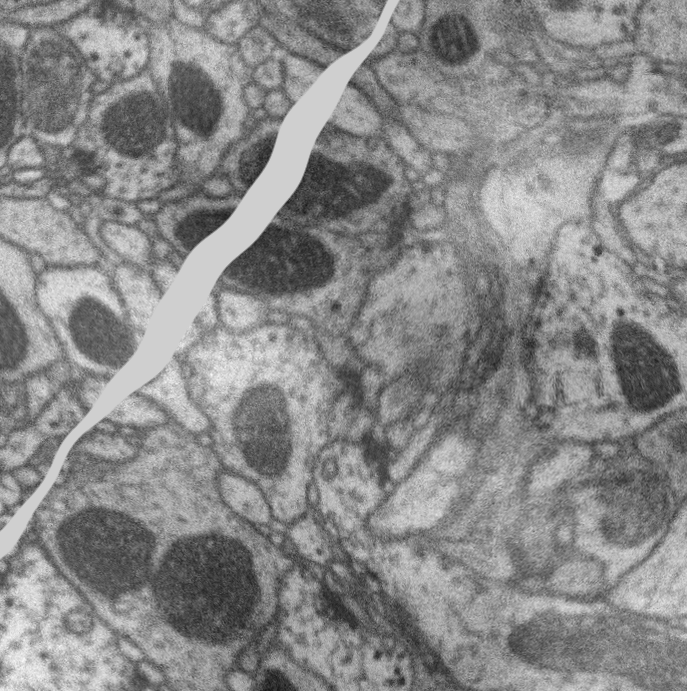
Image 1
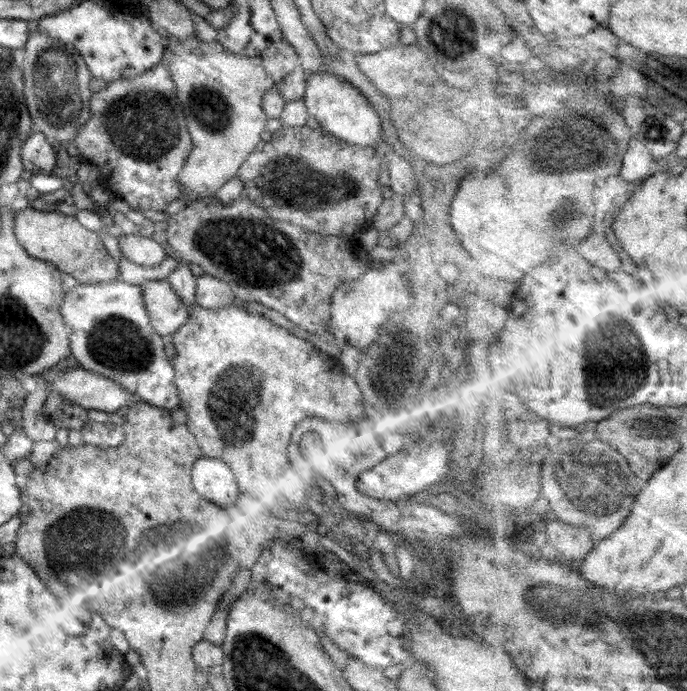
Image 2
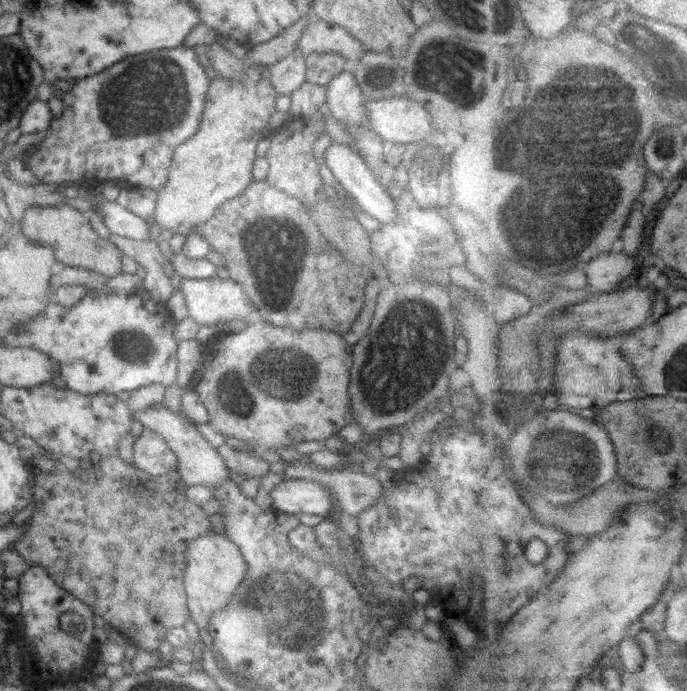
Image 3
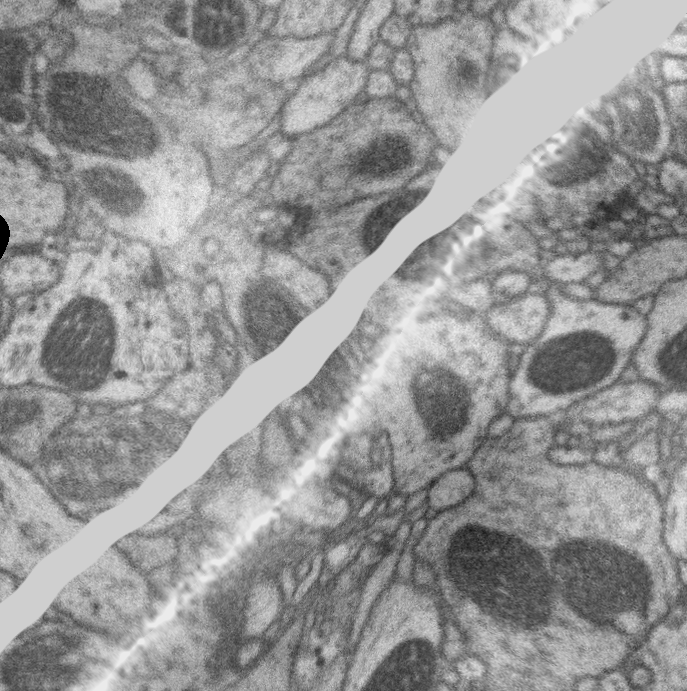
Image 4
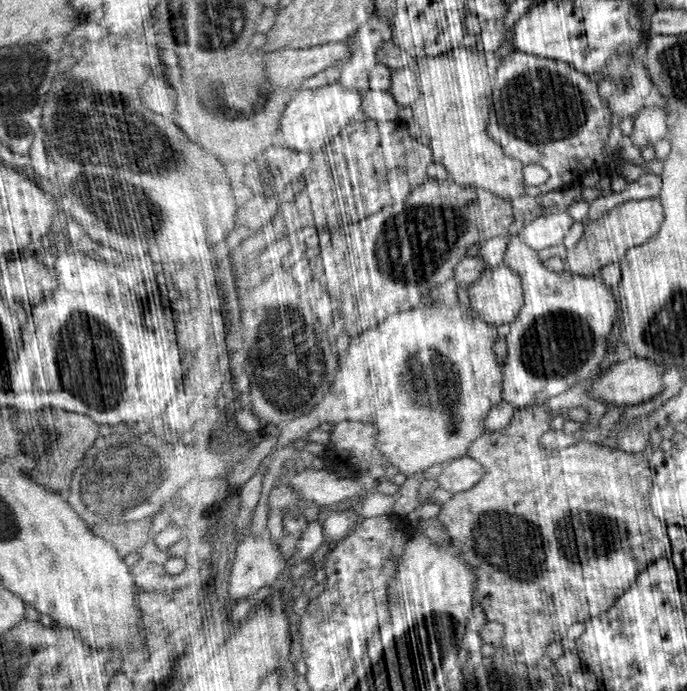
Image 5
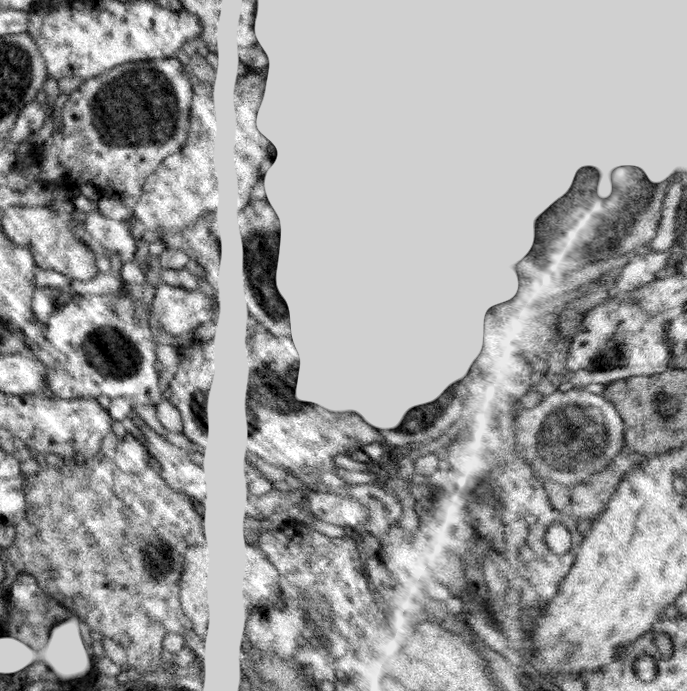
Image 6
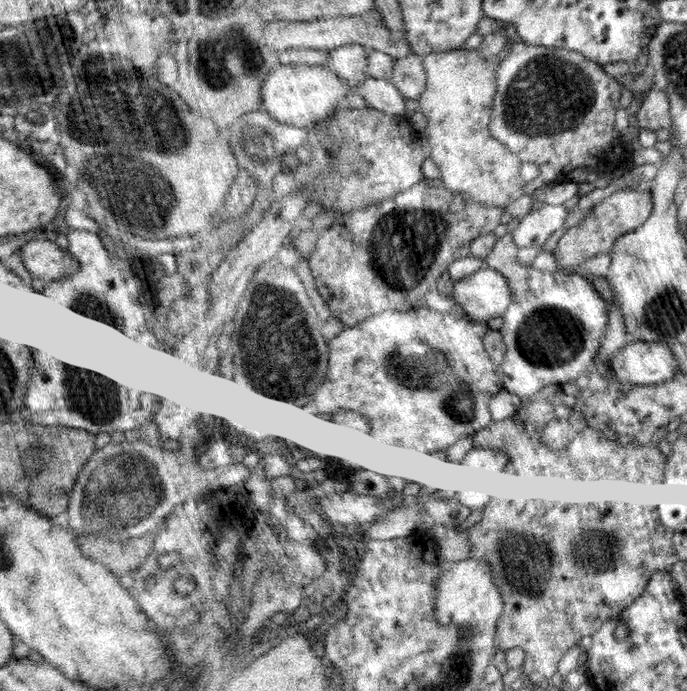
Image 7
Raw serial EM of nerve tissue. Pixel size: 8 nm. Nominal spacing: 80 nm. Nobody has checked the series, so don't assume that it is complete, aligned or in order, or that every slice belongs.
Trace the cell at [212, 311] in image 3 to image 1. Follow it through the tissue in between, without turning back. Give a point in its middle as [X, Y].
[143, 301]

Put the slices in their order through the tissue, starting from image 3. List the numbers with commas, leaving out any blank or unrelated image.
3, 6, 7, 5, 4, 2, 1

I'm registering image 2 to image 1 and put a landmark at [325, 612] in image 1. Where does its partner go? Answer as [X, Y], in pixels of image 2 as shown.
[314, 570]

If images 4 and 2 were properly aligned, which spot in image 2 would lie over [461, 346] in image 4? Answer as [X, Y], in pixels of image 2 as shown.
[220, 339]

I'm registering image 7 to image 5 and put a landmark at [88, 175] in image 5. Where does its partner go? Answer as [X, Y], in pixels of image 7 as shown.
[99, 157]

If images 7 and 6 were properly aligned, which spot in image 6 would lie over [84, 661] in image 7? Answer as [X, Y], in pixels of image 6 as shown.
[627, 615]

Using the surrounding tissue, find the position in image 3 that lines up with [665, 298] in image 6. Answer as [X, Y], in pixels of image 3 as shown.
[632, 311]

